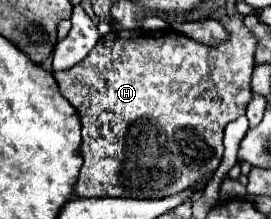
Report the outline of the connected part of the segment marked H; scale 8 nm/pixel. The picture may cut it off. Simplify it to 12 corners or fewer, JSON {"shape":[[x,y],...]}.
{"shape":[[115,32],[53,72],[79,196],[207,184],[255,36]]}

